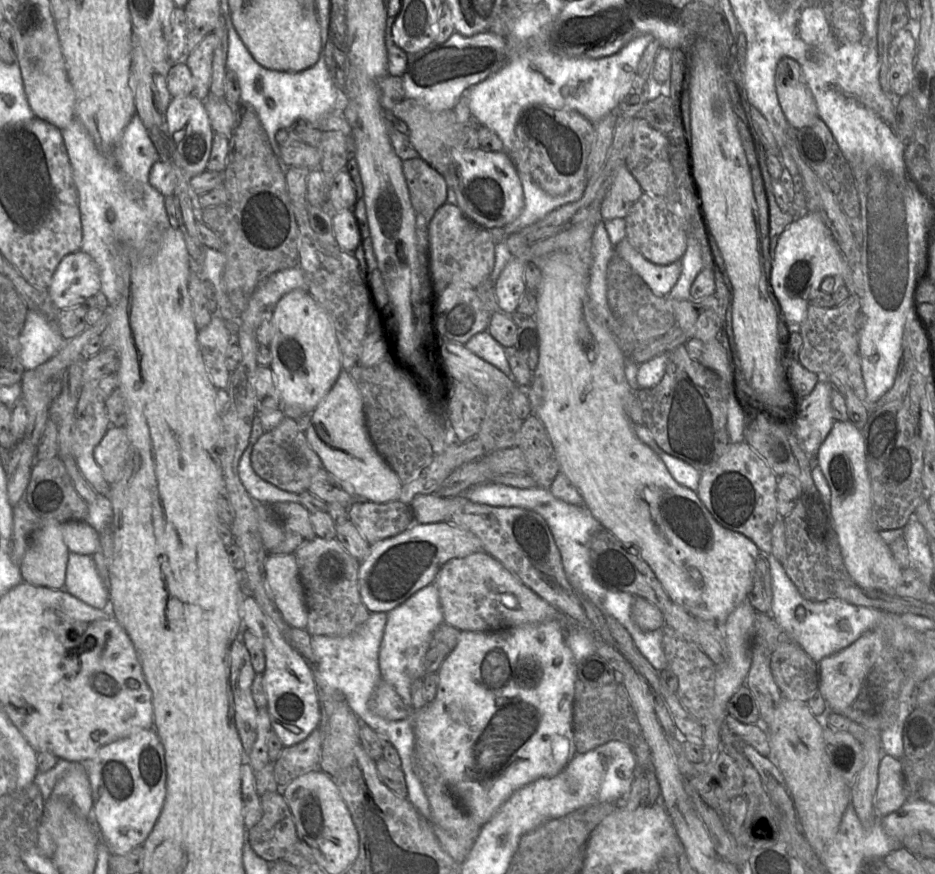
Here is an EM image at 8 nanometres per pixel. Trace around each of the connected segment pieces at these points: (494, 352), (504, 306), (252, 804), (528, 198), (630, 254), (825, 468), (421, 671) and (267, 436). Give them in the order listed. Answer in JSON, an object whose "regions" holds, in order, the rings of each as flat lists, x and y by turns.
{"regions":[[[487,331,474,335,465,345,469,351,511,376,507,350]],[[512,257,500,273,496,283,495,292,499,311,512,315,525,293,524,269,526,262]],[[249,763,241,765,241,795,243,820,247,829,255,826,262,817,261,796,256,790,256,772]],[[518,172,518,174,523,189,524,208,512,223,503,227,505,237,520,232,559,207,578,201,583,196,587,186,587,181,581,181,565,194,552,196,534,183,528,174,524,172]],[[627,238,621,240,613,249,614,253,631,266,656,296,668,296,680,276,680,261,668,265,651,263,629,243]],[[835,421,819,448,816,465,830,489,829,502,849,575,862,588,895,594,903,569,894,558,890,546,881,538,880,531,872,523,871,481,861,429,850,421]],[[434,583,418,590,387,613,387,622,379,650,379,667,382,678,392,685,409,707,412,707,412,684,426,674,425,654,431,644,433,632,443,622,443,611]],[[284,417,276,428,264,432,259,437,251,452,251,465,255,473,263,480,282,490,296,494,307,491,311,483,311,478,316,472,323,469,321,459,309,445,305,433,298,428,295,419,288,417]]]}

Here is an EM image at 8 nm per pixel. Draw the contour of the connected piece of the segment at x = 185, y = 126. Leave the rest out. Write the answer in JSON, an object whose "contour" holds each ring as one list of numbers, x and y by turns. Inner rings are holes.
{"contour":[[195,94,173,97,166,110,165,121,171,161,155,162,150,169,149,183,166,197,174,194,180,180,190,181,194,175,207,169,215,132,203,101]]}

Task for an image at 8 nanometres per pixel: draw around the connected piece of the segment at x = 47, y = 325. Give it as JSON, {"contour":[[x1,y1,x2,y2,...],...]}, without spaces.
{"contour":[[28,311,20,334,21,360,26,370,36,369,60,352,67,341,56,325]]}

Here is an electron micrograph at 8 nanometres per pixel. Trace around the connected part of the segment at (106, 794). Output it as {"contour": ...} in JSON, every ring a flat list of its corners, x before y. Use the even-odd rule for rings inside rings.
{"contour":[[154,728,140,730,100,748,86,763,93,796,93,818,101,838,117,855,142,847,165,803,167,767,161,739]]}

